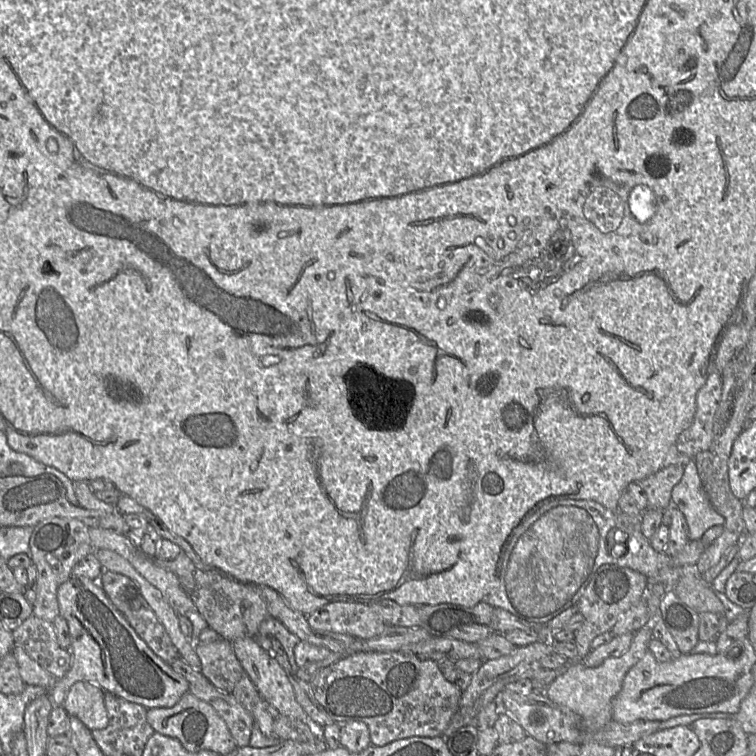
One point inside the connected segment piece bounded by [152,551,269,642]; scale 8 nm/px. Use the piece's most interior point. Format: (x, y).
(234, 610)

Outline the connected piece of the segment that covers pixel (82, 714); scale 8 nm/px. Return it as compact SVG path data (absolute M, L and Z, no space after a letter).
M78 681L68 690L63 707L91 731L104 729L109 723L104 696L105 691L97 684Z

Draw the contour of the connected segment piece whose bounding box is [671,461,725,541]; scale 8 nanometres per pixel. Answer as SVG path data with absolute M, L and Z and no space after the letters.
M694 461L684 466L683 476L671 492L671 502L685 516L690 541L700 540L709 528L724 524L709 501Z

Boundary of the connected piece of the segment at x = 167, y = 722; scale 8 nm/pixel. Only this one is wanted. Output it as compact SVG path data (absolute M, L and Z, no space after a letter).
M191 693L185 694L172 708L148 709L146 718L156 733L179 740L191 753L209 750L220 755L228 755L237 748L223 718L211 705Z

